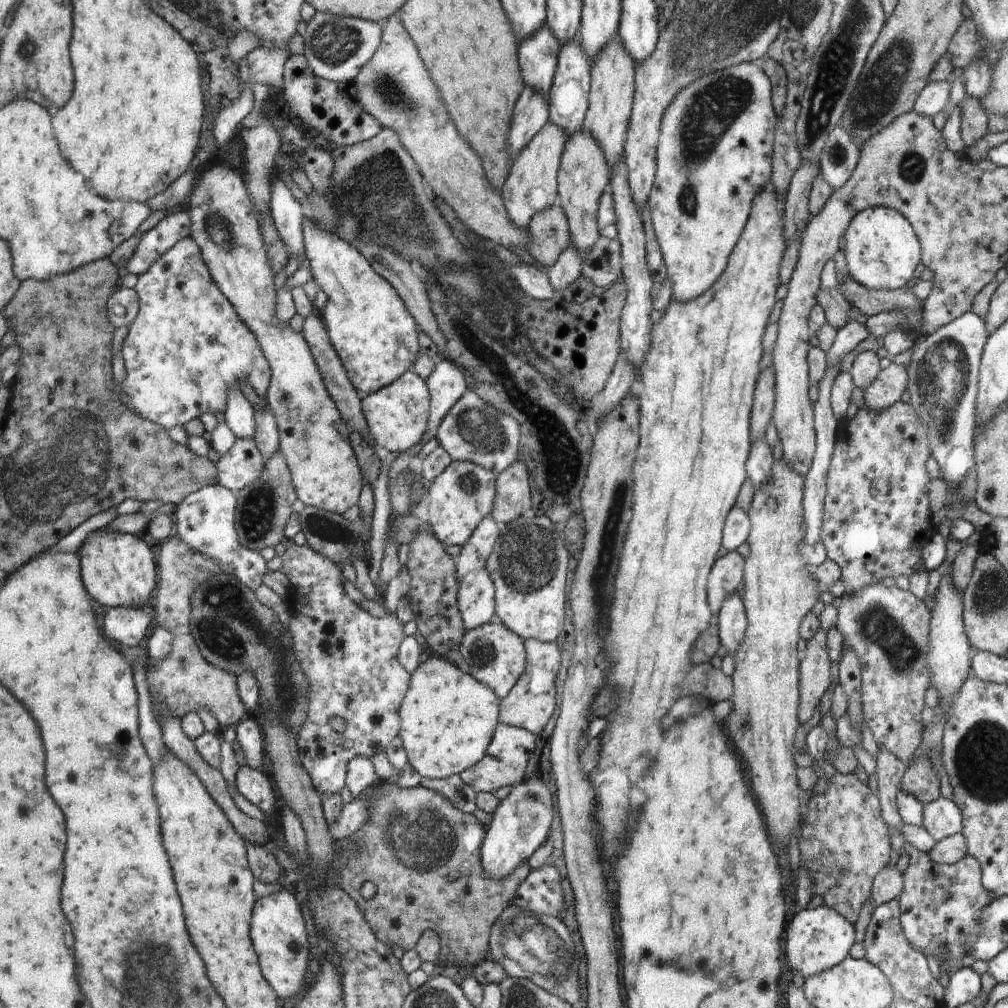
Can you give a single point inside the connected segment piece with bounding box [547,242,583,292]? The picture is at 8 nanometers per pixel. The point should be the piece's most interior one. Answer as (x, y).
(567, 268)

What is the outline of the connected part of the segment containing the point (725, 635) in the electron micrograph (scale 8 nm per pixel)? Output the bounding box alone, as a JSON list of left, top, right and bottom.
[717,593,747,654]

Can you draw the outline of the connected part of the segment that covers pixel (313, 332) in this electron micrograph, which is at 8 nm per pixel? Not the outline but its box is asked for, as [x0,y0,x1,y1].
[301,314,375,446]

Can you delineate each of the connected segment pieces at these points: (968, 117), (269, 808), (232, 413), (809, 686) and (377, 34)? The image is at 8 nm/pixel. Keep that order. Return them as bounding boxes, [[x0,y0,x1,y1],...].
[[961,96,987,146],[235,765,280,814],[223,385,255,439],[799,627,830,723],[303,12,383,83]]

